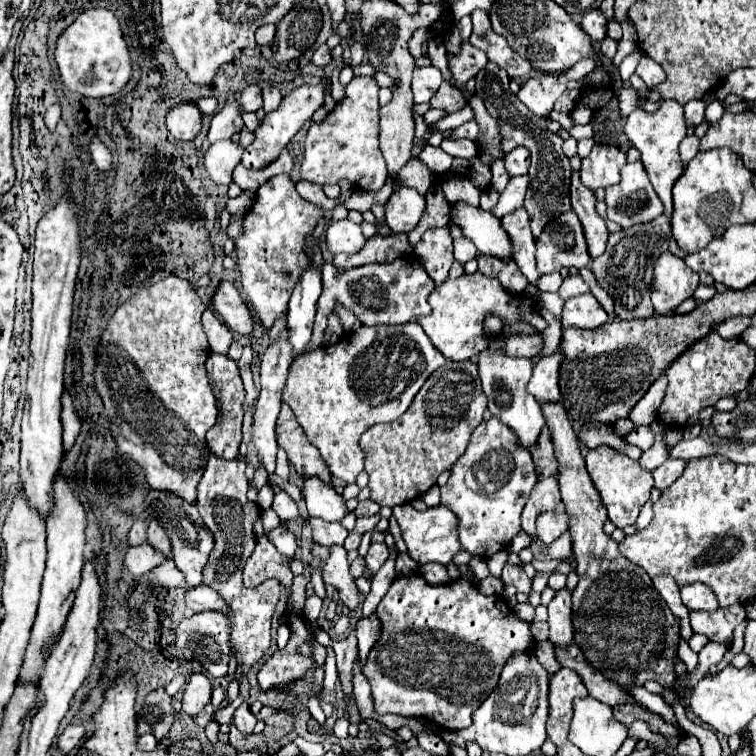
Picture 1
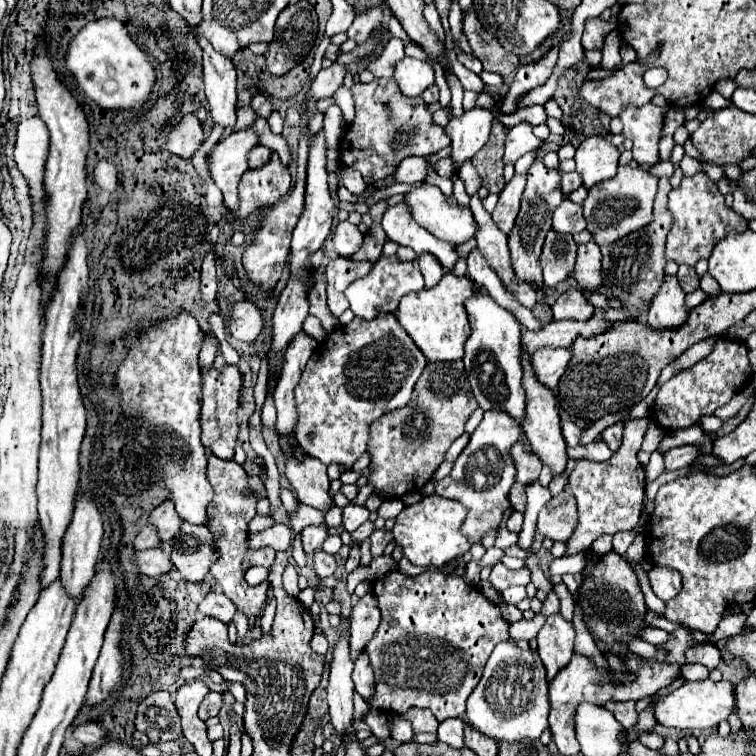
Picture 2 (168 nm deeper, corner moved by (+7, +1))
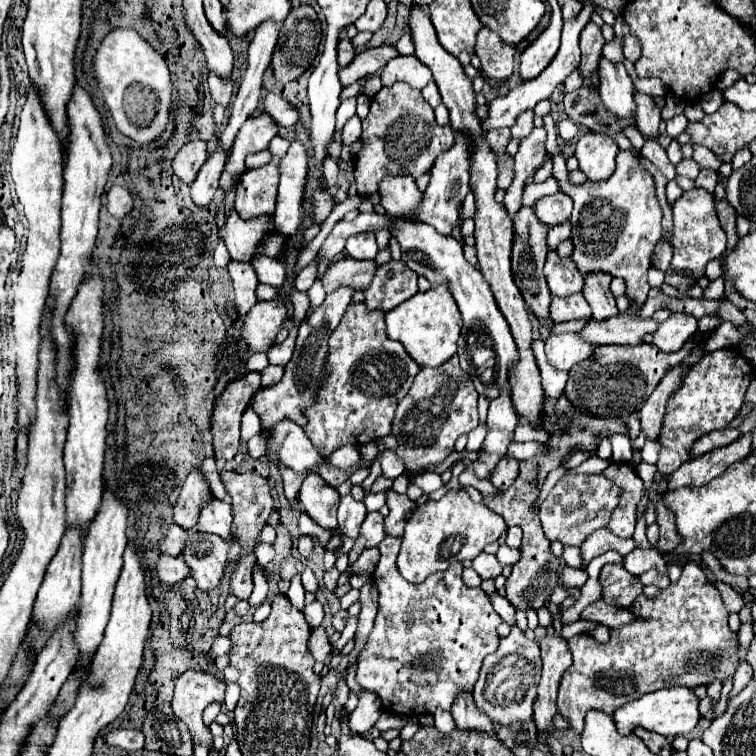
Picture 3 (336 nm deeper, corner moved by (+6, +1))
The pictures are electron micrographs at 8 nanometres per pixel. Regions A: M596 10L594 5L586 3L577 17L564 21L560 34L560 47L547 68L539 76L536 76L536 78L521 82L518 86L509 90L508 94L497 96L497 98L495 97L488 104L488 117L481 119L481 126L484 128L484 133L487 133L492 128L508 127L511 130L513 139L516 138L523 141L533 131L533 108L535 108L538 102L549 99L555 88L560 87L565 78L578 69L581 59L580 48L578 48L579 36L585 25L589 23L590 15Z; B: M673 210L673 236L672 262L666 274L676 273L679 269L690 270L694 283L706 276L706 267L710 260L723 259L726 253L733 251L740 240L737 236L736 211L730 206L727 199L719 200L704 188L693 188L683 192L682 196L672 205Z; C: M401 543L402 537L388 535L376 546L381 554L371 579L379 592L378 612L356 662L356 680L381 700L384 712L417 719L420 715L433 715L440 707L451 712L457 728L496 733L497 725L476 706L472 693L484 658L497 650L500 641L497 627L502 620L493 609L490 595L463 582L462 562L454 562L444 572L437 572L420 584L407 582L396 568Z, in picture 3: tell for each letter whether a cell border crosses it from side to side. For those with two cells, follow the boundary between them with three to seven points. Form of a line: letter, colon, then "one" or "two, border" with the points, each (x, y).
A: two, border (532, 109), (529, 108), (522, 111), (516, 117), (514, 124), (509, 128)
B: two, border (714, 197), (713, 207), (716, 211), (718, 222), (725, 234), (726, 252)
C: two, border (471, 689), (463, 688), (454, 697), (450, 710)

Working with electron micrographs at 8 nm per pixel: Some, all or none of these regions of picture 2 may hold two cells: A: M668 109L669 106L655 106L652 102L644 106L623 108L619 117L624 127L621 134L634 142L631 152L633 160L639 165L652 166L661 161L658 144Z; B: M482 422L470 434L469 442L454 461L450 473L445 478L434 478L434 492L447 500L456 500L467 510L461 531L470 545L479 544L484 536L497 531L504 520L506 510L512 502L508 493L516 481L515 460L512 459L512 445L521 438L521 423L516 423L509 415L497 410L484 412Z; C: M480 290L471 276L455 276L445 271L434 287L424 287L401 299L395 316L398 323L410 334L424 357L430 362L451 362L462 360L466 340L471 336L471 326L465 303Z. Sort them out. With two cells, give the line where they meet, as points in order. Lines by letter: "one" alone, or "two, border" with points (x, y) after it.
A: one
B: one
C: one

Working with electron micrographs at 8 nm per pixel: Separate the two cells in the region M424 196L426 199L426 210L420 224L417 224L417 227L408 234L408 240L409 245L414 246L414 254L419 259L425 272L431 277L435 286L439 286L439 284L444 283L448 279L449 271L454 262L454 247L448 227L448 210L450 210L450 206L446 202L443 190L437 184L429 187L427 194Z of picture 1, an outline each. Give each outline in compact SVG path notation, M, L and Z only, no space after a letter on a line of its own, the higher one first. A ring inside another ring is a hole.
M436 184L429 187L427 194L424 196L426 199L424 215L420 224L417 224L417 227L408 234L409 245L412 246L419 244L422 235L428 229L448 226L448 210L450 210L450 206L446 202L446 197L443 195L440 186Z
M449 227L428 229L414 248L414 254L435 286L444 283L454 262L454 247Z

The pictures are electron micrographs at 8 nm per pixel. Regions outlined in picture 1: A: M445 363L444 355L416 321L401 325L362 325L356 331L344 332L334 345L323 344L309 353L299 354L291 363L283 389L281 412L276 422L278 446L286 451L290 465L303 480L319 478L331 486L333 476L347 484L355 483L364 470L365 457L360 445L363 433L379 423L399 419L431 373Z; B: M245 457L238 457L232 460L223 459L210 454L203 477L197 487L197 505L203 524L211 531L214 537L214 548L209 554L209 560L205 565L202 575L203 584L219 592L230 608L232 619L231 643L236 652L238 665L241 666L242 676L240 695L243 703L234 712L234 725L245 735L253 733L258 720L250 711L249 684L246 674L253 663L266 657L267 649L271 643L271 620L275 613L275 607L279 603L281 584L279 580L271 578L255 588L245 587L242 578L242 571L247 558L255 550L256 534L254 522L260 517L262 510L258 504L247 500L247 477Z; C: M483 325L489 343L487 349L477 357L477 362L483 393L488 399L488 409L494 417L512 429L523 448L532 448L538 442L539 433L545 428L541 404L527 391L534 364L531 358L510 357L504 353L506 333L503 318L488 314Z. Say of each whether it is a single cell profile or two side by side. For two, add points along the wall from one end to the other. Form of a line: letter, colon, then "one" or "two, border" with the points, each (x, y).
A: two, border (282, 402), (290, 408), (306, 438), (318, 451), (332, 475)
B: one
C: one

